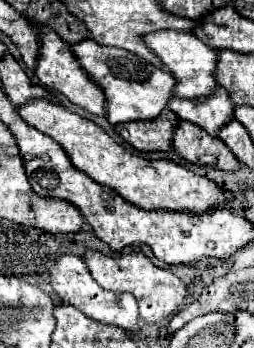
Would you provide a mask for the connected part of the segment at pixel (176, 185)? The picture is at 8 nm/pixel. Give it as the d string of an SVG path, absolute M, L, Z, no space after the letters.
M34 98L34 100L26 102L24 106L18 106L16 110L30 126L34 126L40 132L44 132L46 136L54 138L80 172L84 172L92 180L112 188L126 202L142 208L142 210L164 208L164 210L186 210L186 212L194 212L194 214L204 214L206 210L218 208L224 204L224 200L232 198L230 192L222 192L212 180L198 176L192 170L188 170L168 158L144 160L142 156L128 152L124 146L116 144L92 120L80 118L78 114L74 114L46 98Z

